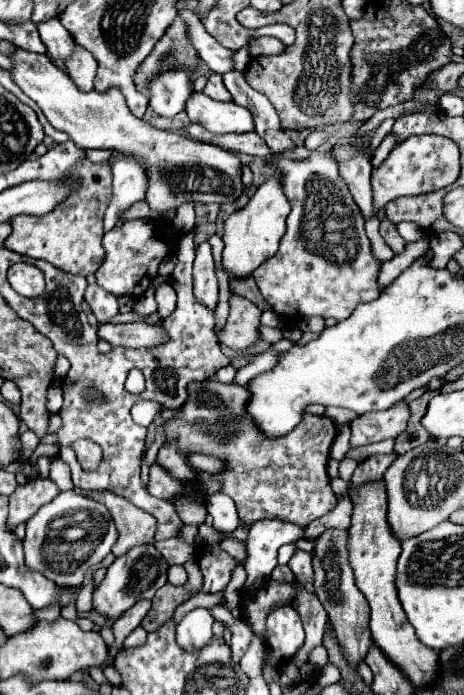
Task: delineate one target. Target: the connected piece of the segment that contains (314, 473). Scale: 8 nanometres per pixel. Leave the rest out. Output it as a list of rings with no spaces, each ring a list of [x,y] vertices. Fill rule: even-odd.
[[[206,379],[192,383],[188,393],[184,407],[174,411],[174,419],[164,425],[166,435],[178,439],[178,453],[182,457],[190,453],[206,453],[218,455],[226,461],[224,473],[202,473],[198,479],[212,477],[220,481],[222,493],[234,499],[242,523],[248,525],[260,519],[282,519],[306,527],[336,507],[338,497],[334,495],[328,479],[330,445],[336,437],[336,423],[332,419],[306,413],[302,423],[288,435],[280,439],[266,439],[248,419],[246,387]]]

